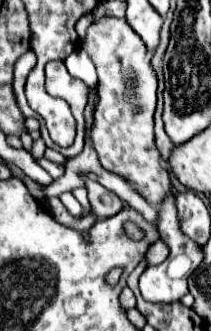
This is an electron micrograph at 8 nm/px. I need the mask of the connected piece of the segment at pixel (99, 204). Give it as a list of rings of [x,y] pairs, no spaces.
[[[79,174],[85,182],[85,188],[89,192],[89,204],[91,204],[91,212],[101,220],[101,218],[111,218],[113,214],[117,214],[123,208],[123,202],[119,196],[115,196],[113,192],[109,192],[107,188],[103,188],[99,182],[89,180],[85,174]]]

